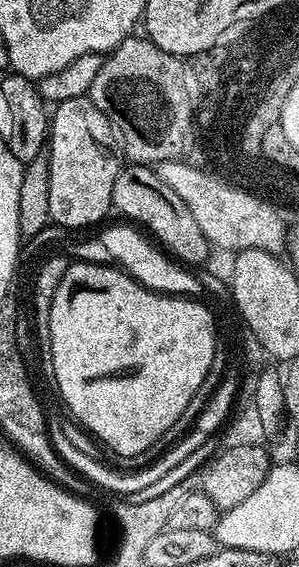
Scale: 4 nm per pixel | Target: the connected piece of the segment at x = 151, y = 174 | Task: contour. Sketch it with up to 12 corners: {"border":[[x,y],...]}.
{"border":[[128,164],[112,210],[173,259],[207,260],[190,208],[152,166]]}

